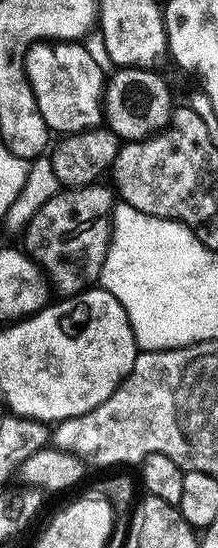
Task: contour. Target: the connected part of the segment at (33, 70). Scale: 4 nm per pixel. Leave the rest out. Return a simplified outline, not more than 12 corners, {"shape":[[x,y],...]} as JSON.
{"shape":[[38,42],[26,72],[52,133],[100,127],[105,74],[79,42]]}

